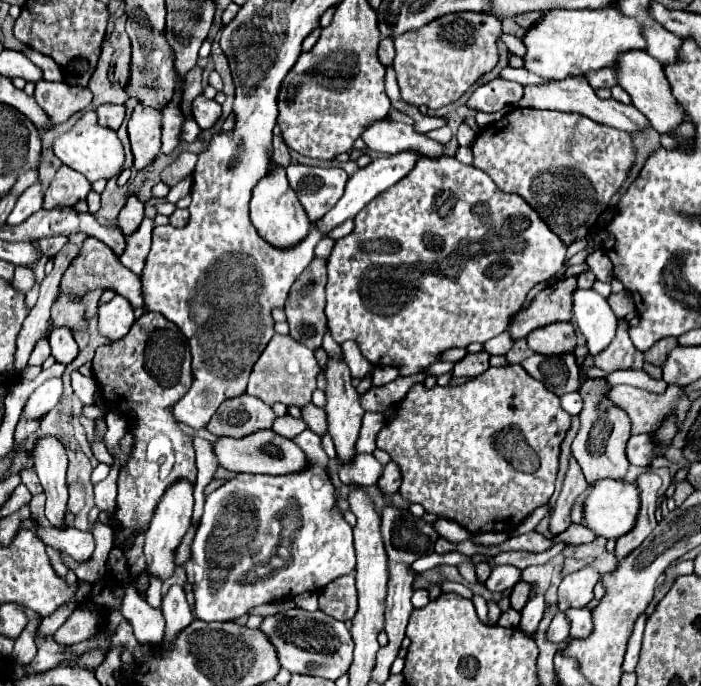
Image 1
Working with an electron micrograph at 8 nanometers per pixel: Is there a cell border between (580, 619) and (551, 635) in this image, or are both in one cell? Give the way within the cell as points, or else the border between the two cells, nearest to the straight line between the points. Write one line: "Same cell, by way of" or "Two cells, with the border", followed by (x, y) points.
Two cells, with the border (564, 613), (566, 615), (567, 621), (569, 621), (570, 623), (569, 637)

